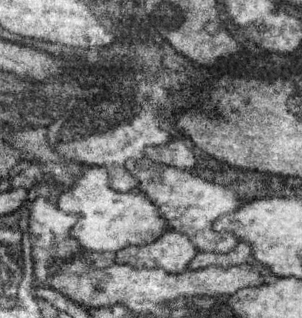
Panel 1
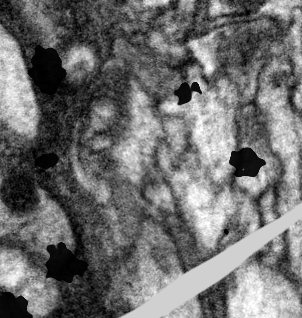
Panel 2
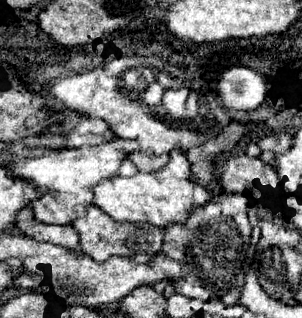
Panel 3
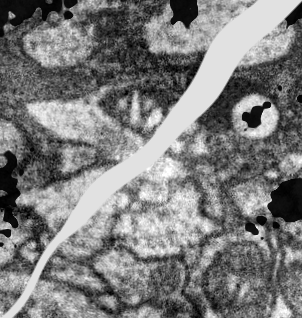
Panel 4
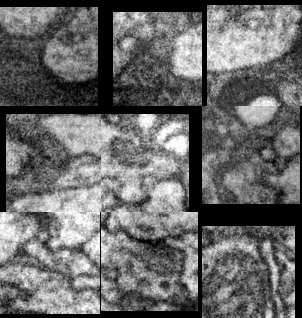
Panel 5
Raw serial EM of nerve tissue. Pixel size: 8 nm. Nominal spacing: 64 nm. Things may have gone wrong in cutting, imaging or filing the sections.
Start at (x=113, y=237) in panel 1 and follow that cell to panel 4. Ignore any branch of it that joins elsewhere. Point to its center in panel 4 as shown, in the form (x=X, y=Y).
(x=165, y=231)

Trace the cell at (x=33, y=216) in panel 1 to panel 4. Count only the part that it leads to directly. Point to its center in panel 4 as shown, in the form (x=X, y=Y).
(x=229, y=278)

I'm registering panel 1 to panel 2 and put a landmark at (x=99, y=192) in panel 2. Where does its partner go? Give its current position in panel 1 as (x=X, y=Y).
(x=184, y=99)

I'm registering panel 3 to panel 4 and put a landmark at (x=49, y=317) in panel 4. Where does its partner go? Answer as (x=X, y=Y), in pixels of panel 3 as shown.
(x=28, y=278)

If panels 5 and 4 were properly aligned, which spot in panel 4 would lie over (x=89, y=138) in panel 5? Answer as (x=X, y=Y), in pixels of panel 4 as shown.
(x=59, y=123)

